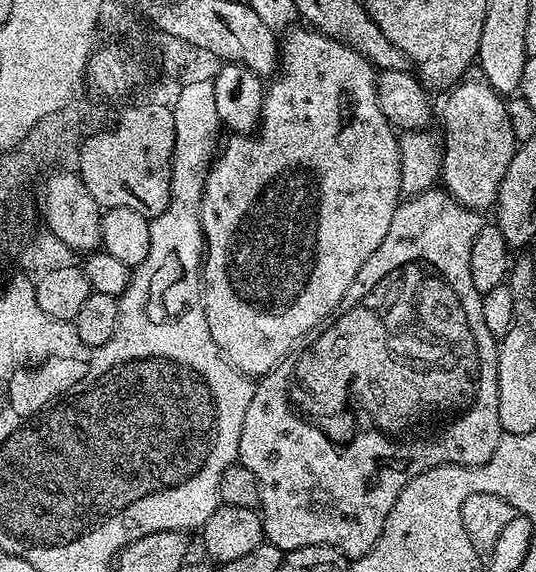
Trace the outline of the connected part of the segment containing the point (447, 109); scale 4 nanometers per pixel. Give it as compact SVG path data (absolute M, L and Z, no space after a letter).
M484 81L466 82L459 82L445 96L446 104L442 107L446 139L444 137L440 183L458 203L471 209L490 209L498 198L504 169L508 169L508 161L514 156L516 138L506 116L507 100Z

